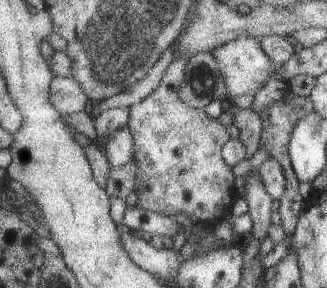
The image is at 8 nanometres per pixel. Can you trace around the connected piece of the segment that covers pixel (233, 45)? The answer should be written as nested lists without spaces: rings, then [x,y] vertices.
[[[250,36],[232,40],[212,54],[217,57],[231,99],[244,93],[255,94],[277,71],[261,40]]]

